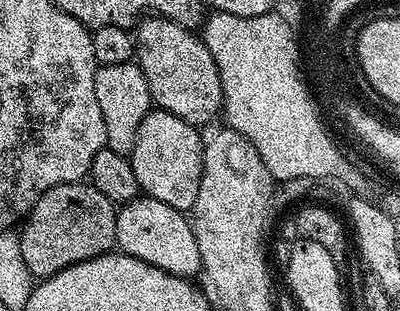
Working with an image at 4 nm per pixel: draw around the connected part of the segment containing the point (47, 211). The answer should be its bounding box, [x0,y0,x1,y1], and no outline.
[19,181,117,280]

